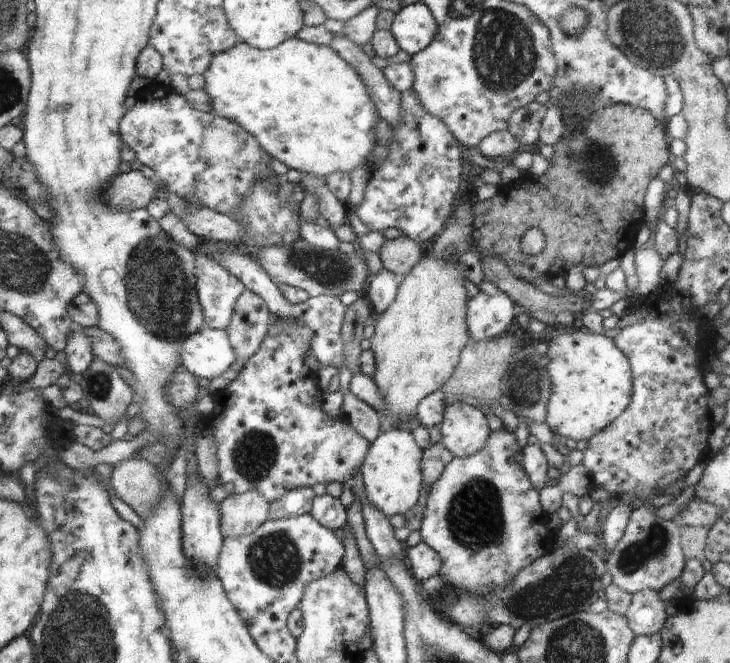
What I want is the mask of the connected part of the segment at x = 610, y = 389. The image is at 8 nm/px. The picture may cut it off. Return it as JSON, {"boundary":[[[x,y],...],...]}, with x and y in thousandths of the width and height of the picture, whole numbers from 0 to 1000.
{"boundary":[[[775,501],[753,516],[753,531],[741,535],[738,548],[749,549],[756,573],[748,638],[760,656],[792,668],[807,664],[833,644],[860,614],[866,596],[866,567],[859,538],[841,520],[837,505],[827,502]]]}

